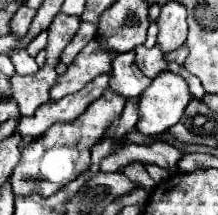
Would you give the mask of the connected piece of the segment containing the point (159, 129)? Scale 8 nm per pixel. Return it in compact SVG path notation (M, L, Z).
M172 72L158 74L140 94L140 118L136 122L136 130L150 138L168 132L174 124L180 122L190 100L192 96L182 76Z

